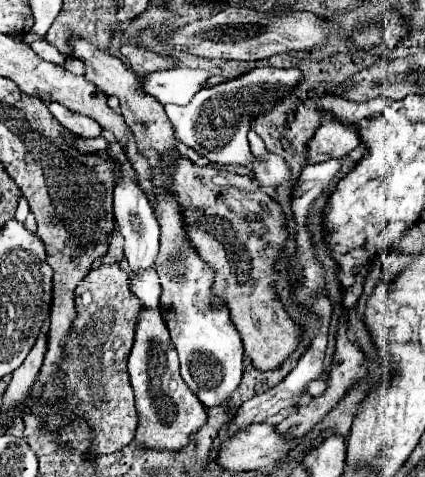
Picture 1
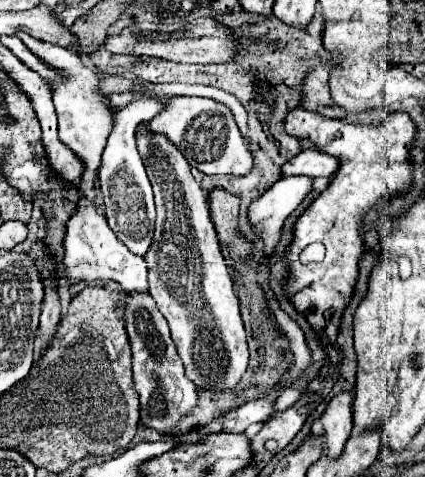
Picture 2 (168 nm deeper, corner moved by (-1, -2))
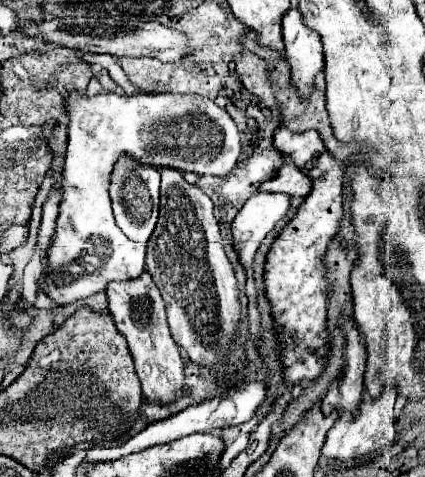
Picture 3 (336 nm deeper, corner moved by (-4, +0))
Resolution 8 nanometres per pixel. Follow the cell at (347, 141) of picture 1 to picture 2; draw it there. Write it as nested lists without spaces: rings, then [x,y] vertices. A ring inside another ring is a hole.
[[[317,147],[303,149],[297,157],[283,165],[283,175],[309,175],[309,177],[325,177],[339,169],[341,161],[335,155],[327,155]]]

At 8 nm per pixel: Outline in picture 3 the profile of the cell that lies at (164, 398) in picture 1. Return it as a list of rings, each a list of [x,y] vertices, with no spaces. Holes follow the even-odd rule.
[[[148,271],[130,281],[112,281],[106,285],[108,311],[116,323],[116,329],[126,337],[130,355],[136,365],[136,375],[142,383],[144,397],[150,401],[160,399],[160,403],[170,403],[182,395],[184,381],[184,361],[180,357],[180,349],[168,331],[164,301],[160,297],[158,287],[154,285]]]

